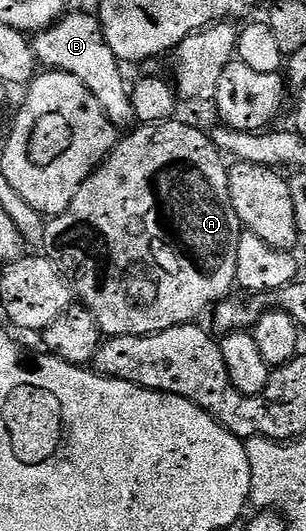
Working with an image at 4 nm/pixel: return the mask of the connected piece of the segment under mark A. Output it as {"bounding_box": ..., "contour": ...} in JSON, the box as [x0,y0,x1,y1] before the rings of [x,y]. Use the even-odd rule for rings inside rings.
{"bounding_box":[41,118,245,337],"contour":[[[176,118],[161,124],[142,125],[130,131],[127,134],[129,136],[124,139],[122,137],[116,143],[106,162],[96,168],[94,174],[80,186],[73,202],[69,202],[69,210],[46,221],[41,245],[42,255],[54,262],[67,277],[78,303],[84,304],[93,314],[93,318],[97,318],[97,326],[101,326],[104,337],[148,336],[198,321],[202,312],[210,313],[216,304],[220,304],[234,293],[231,291],[236,291],[237,242],[245,229],[237,218],[237,210],[233,210],[233,202],[229,198],[229,168],[210,135],[181,120]]]}

